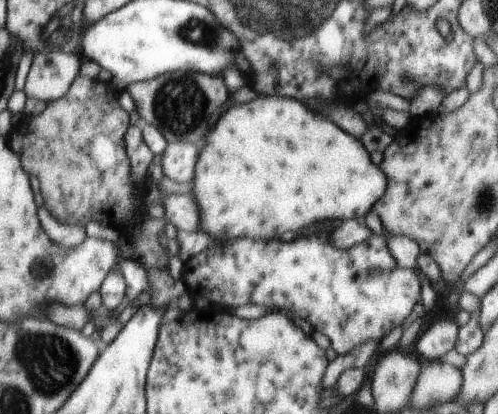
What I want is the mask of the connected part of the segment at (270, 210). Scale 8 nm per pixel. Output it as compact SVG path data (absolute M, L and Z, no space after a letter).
M264 95L264 97L257 97L250 103L242 103L242 105L234 105L230 107L222 117L210 128L208 135L205 137L205 147L201 151L200 161L197 162L196 174L194 175L192 195L198 203L200 209L200 231L214 237L215 241L234 241L238 238L248 239L270 239L288 231L298 231L308 227L310 223L318 223L318 221L326 221L326 219L358 219L363 221L366 213L373 209L374 203L386 193L386 177L384 173L378 169L378 166L372 163L368 150L364 147L361 141L356 137L352 137L350 133L342 131L338 125L334 125L332 121L324 119L324 115L308 109L304 102L300 100L290 99L280 95Z

